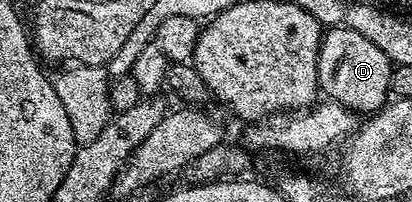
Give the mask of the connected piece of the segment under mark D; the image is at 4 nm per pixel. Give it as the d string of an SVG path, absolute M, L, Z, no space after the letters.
M331 26L321 36L318 61L320 89L327 98L352 112L371 115L387 104L393 68L391 59L380 47L348 26Z

